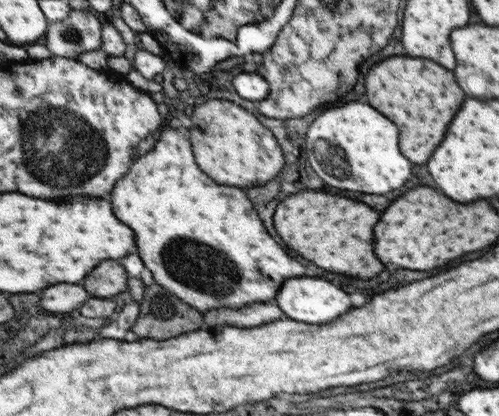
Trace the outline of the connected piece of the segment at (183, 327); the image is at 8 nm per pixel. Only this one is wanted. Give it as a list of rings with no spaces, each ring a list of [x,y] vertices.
[[[156,283],[146,289],[144,299],[140,301],[140,309],[140,317],[132,327],[138,337],[170,339],[202,327],[202,313],[178,301],[174,293],[168,293]]]

